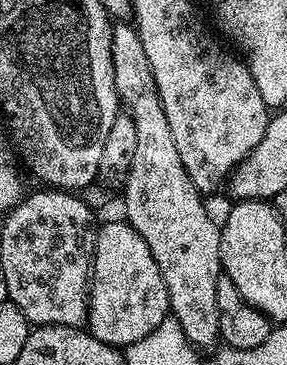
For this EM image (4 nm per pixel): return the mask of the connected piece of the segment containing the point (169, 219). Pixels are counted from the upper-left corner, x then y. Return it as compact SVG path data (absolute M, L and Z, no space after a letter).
M120 20L113 25L110 56L114 68L114 88L117 99L122 103L123 109L132 115L134 128L138 131L134 164L130 164L128 178L122 184L122 190L124 190L123 217L135 228L138 236L146 240L162 272L162 280L166 284L171 317L182 324L182 332L186 332L188 343L193 347L212 345L215 347L220 337L217 299L218 280L222 273L220 226L208 215L208 210L204 207L205 199L190 180L186 168L182 168L182 156L178 156L178 147L174 144L170 123L166 121L166 112L162 108L162 100L158 96L158 88L150 72L150 60L146 60L146 48L142 48L142 40L131 21Z

